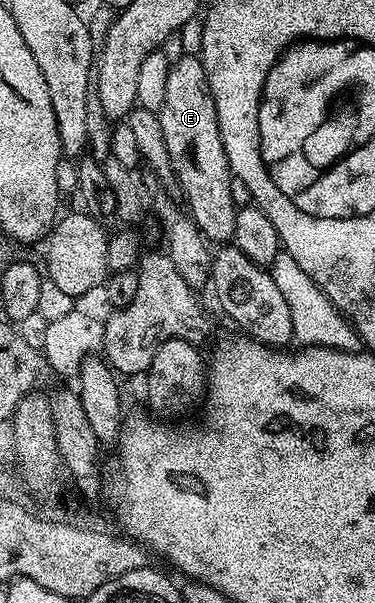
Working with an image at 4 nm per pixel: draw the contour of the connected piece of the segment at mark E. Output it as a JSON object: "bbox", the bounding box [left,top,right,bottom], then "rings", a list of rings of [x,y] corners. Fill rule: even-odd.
{"bbox":[159,57,239,244],"rings":[[[200,57],[178,59],[165,78],[165,103],[159,106],[163,140],[167,140],[167,152],[180,193],[185,193],[185,202],[189,205],[188,217],[210,243],[225,244],[232,239],[239,208],[231,200],[233,175],[219,132],[215,100]]]}

